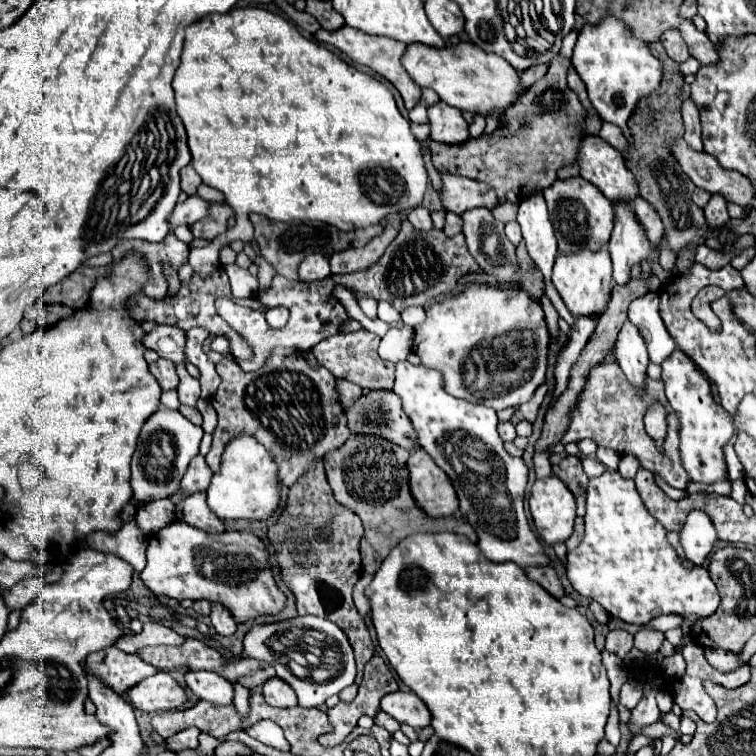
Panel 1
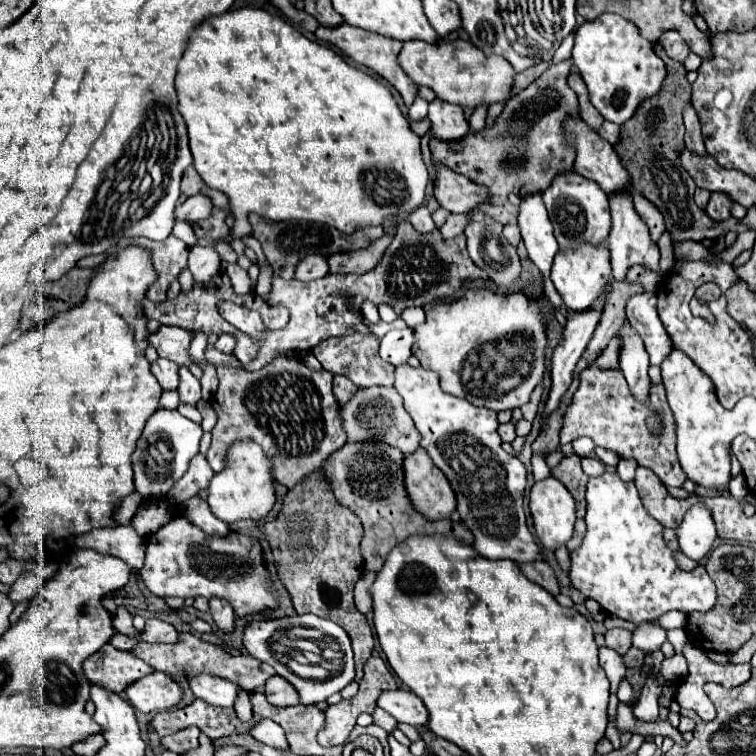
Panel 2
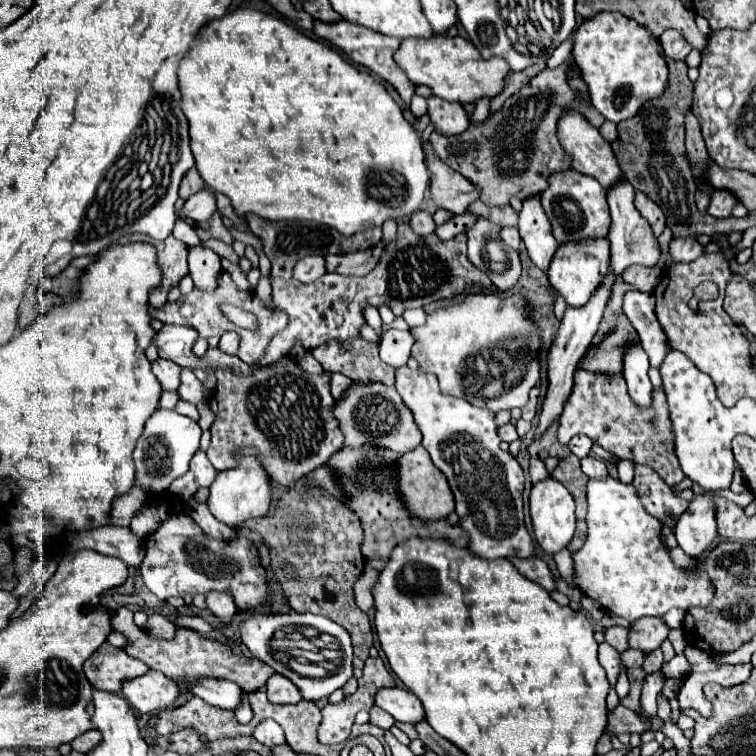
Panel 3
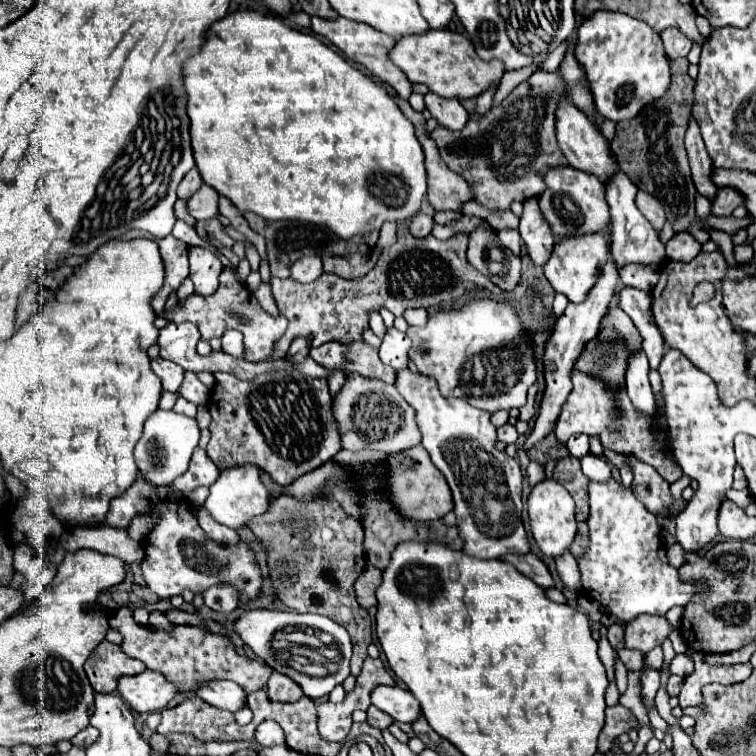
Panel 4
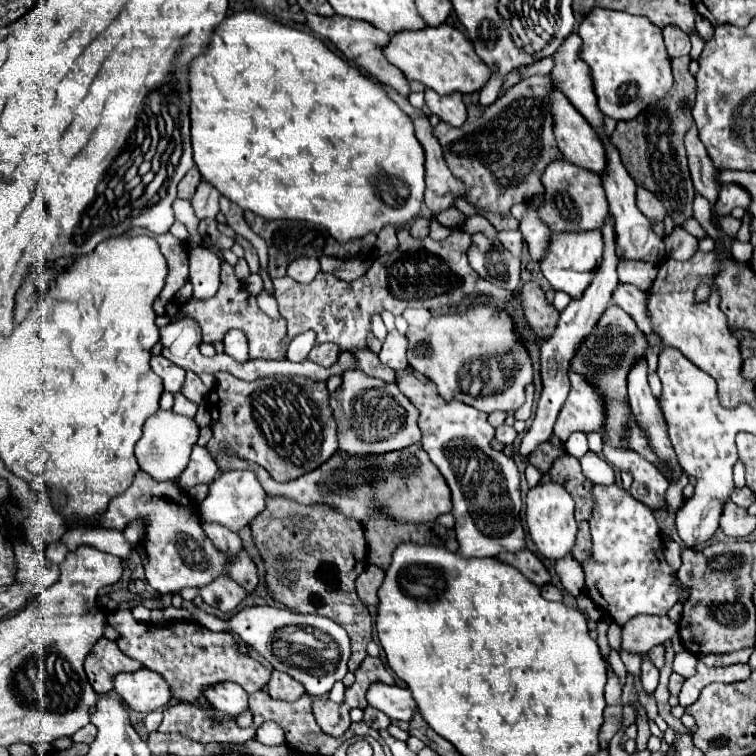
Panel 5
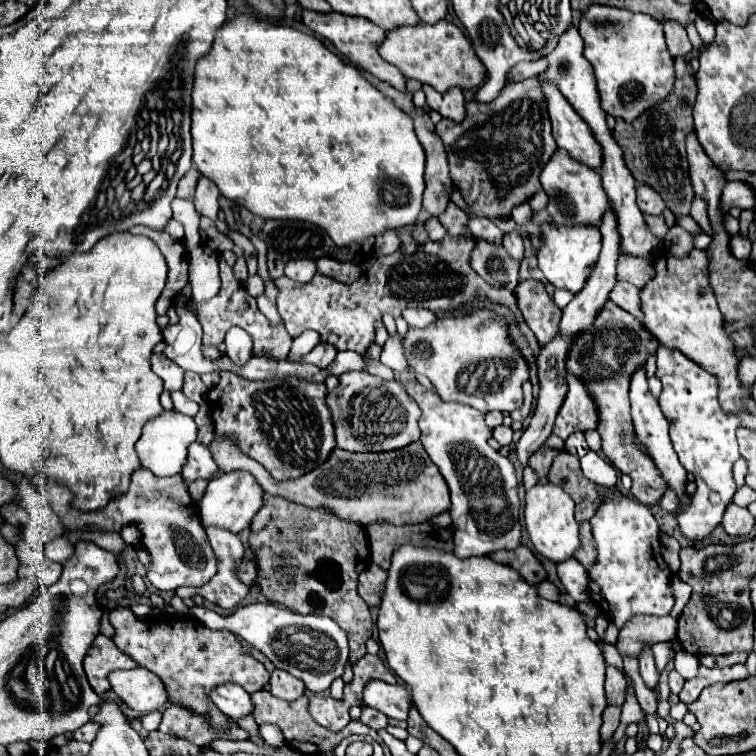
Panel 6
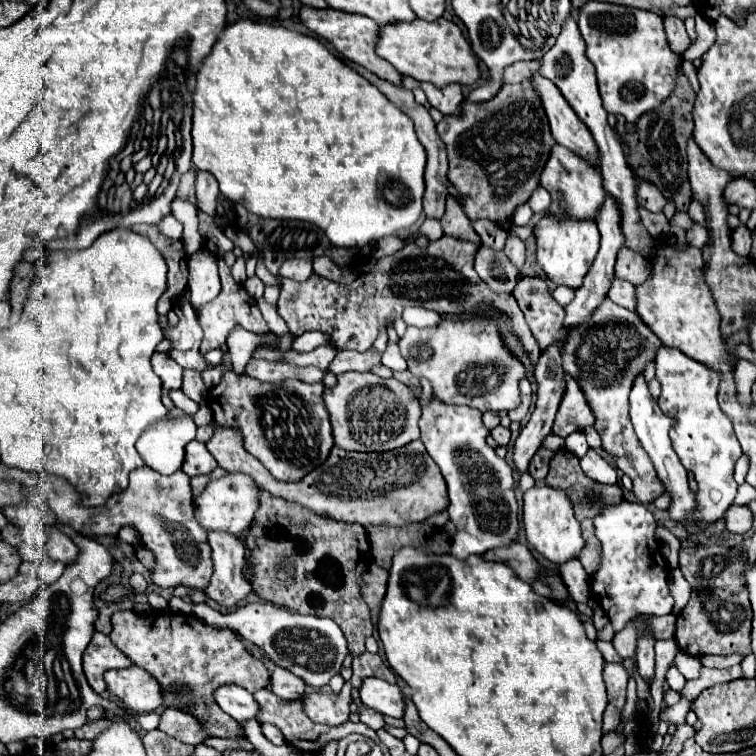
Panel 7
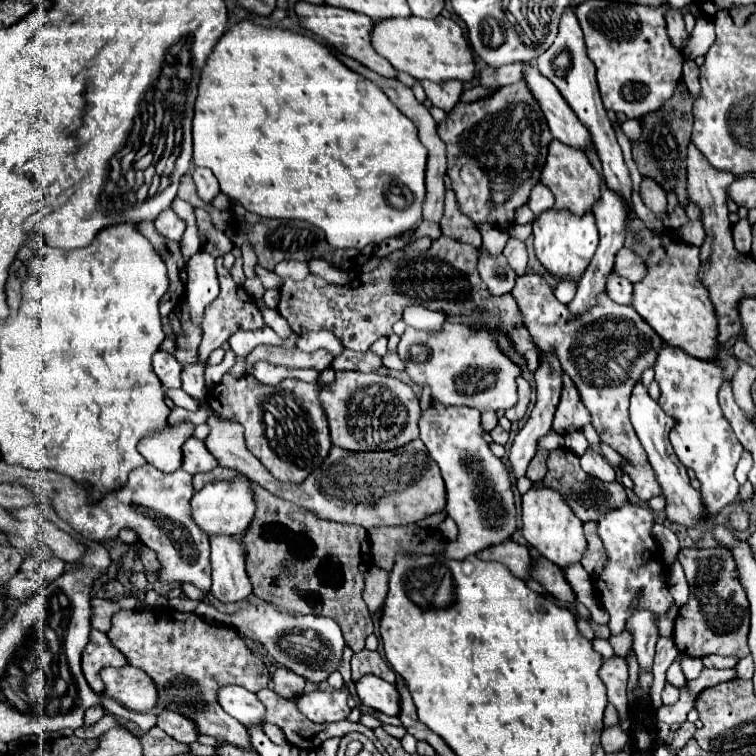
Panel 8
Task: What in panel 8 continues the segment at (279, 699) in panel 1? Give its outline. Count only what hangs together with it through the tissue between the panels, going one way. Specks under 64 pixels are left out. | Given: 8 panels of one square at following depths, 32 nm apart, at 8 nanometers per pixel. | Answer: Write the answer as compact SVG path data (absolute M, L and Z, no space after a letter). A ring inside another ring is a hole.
M282 666L276 670L272 680L274 680L274 692L278 692L284 698L296 698L306 688L306 678L302 678L300 674L294 674L292 670L286 670Z

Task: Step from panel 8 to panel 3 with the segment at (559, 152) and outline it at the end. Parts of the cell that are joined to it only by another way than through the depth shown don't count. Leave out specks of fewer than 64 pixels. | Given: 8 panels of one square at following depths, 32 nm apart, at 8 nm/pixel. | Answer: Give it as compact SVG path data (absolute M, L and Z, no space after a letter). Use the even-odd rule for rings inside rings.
M572 168L554 172L548 176L548 188L540 194L540 200L558 242L576 242L598 236L604 238L608 234L610 212L606 204L606 190L602 190L594 178L586 178L586 174L582 176Z

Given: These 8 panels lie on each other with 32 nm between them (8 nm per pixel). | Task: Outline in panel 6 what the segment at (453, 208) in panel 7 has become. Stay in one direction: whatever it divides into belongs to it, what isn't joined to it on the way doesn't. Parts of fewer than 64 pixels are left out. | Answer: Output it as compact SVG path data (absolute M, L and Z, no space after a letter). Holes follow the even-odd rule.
M454 202L448 204L446 212L438 218L450 236L472 236L468 230L468 214L460 210Z

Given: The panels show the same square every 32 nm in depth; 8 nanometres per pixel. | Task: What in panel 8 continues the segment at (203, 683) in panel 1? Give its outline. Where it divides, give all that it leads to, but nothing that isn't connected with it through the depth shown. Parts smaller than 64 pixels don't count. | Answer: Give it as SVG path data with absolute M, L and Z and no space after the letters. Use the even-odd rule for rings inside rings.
M224 686L218 692L220 706L244 726L264 726L264 706L258 696L242 686Z

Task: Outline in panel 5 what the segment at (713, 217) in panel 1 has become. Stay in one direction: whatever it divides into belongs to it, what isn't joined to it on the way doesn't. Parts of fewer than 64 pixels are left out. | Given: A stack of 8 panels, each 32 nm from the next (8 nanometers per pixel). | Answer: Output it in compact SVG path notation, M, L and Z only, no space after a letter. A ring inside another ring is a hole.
M722 186L720 198L716 202L716 214L718 216L726 216L736 206L748 208L750 206L750 194L746 196L746 192L742 190L742 186Z

